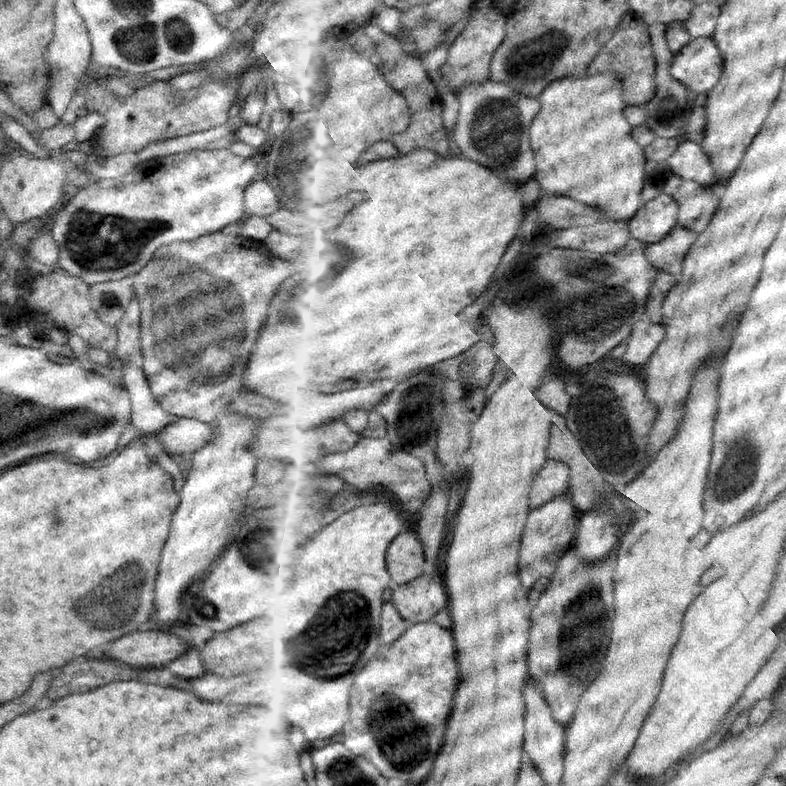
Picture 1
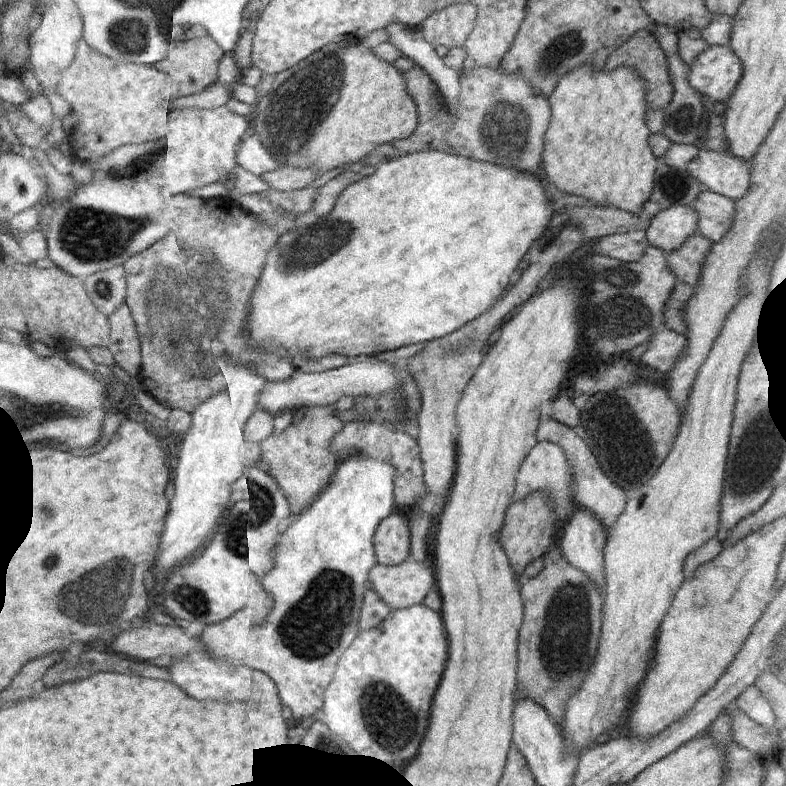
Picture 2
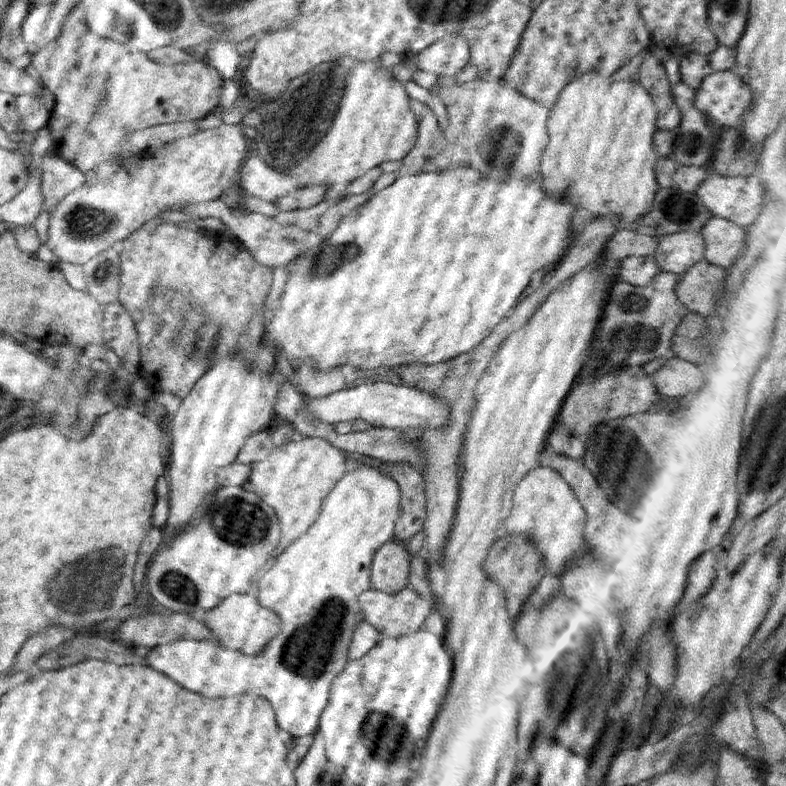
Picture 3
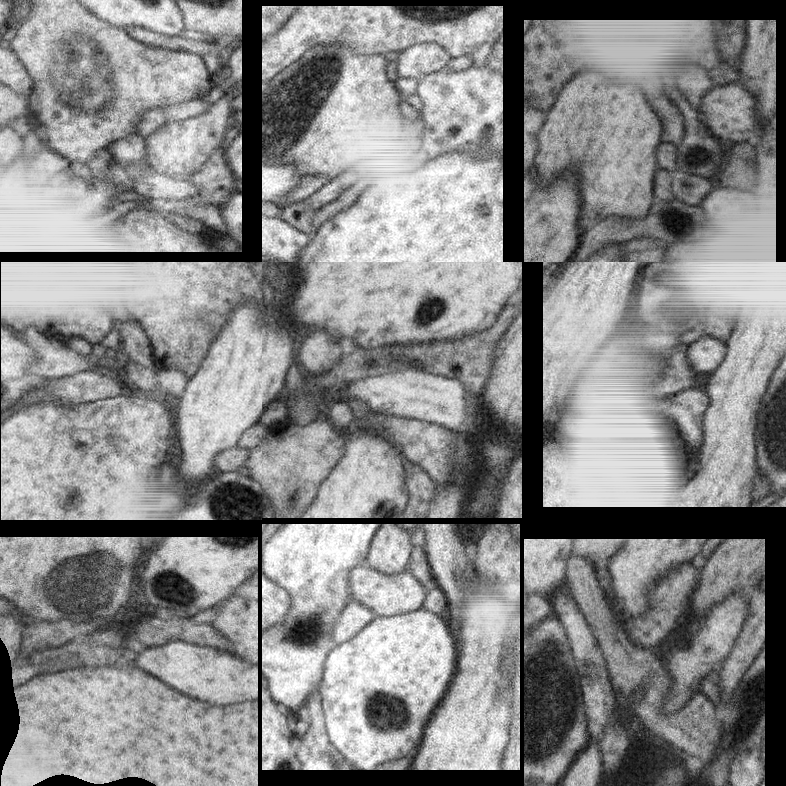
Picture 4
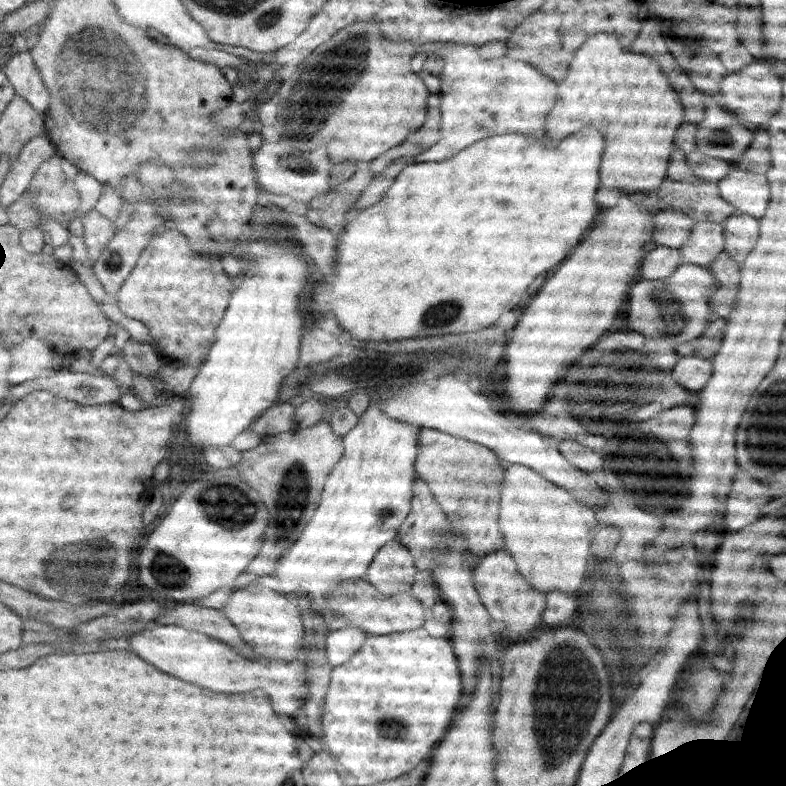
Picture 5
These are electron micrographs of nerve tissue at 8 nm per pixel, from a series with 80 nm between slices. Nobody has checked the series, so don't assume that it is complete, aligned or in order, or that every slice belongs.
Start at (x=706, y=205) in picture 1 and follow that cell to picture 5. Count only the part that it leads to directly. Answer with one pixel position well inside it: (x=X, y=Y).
(x=741, y=231)

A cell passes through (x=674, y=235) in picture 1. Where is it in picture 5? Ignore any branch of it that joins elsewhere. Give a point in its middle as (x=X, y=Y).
(x=728, y=273)

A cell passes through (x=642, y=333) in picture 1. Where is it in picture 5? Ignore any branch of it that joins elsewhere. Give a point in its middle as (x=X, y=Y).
(x=692, y=374)

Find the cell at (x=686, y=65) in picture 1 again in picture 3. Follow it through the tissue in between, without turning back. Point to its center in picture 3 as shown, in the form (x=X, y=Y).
(x=723, y=97)

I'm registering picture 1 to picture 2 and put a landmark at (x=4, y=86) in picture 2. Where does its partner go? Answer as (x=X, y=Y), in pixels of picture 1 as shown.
(x=12, y=93)

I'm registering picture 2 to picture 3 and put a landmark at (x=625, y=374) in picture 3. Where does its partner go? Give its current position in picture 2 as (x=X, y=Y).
(x=627, y=350)

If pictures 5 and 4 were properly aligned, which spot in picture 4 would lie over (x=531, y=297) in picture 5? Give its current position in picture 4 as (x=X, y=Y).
(x=550, y=280)

